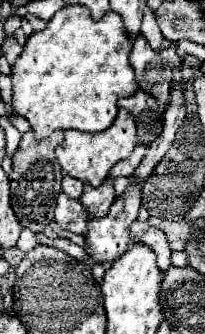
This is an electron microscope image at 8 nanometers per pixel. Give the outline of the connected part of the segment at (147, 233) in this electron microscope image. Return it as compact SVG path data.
M135 220L131 224L131 240L133 242L143 242L147 244L155 254L157 254L157 266L165 272L171 266L171 250L169 250L169 240L163 230L149 226L147 222Z

